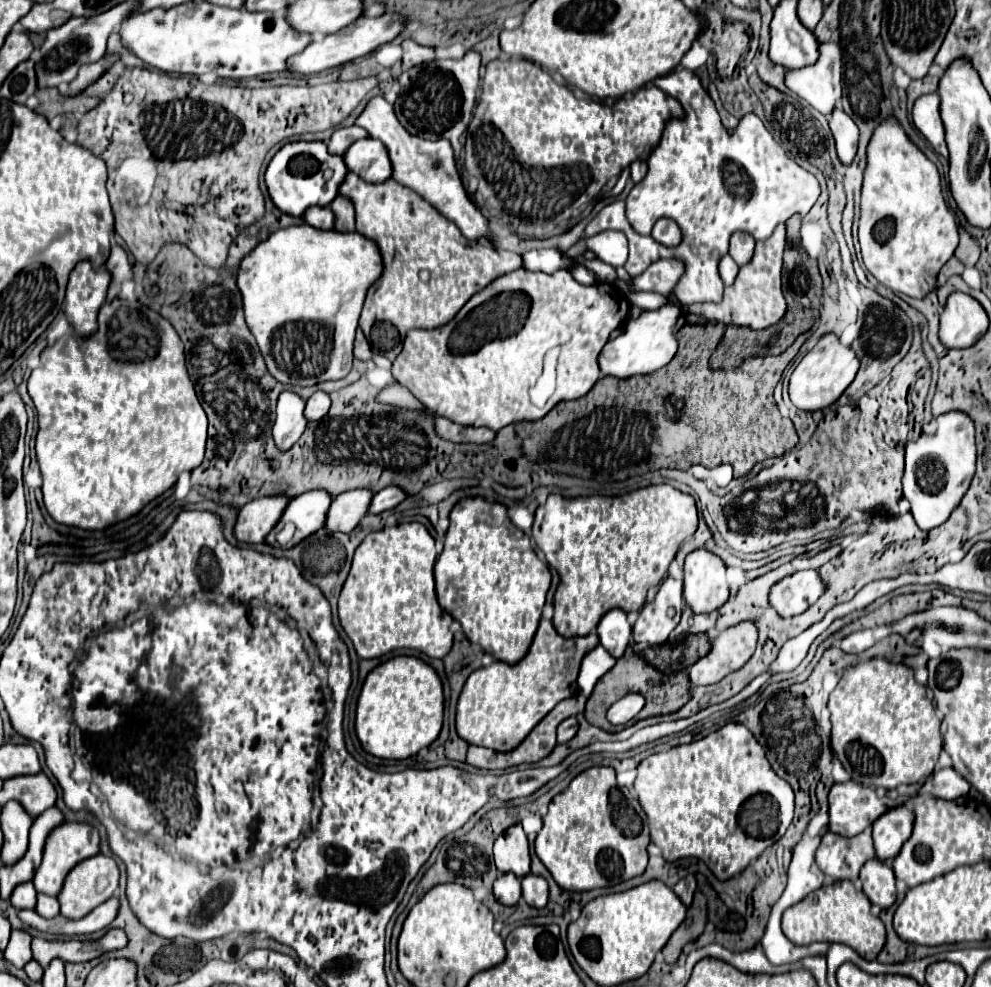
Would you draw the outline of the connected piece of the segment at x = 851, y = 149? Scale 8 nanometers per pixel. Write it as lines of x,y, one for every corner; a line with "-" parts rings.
835,107
835,111
831,113
831,119
829,119
829,127
833,131
833,137
837,143
837,155
839,155
841,163
849,165
855,157
857,139
859,139
859,129
857,129
855,121
849,119
849,115
843,109

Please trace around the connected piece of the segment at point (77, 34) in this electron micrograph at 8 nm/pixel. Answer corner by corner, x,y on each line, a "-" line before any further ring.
129,1
129,3
117,5
101,15
95,15
95,17
73,17
59,29
47,31
45,43
39,49
39,59
35,61
37,87
43,89
43,87
57,87
59,83
69,83
71,79
75,79
77,69
83,63
93,63
97,59
101,59
105,55
109,33
119,29
119,23
129,15
133,5
135,5
135,1

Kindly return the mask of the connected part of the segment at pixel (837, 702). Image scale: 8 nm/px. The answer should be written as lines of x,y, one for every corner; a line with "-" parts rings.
869,659
857,667
849,667
829,695
827,707
831,711
831,749
851,775
851,781
863,783
865,787
897,789
899,785
919,783
933,773
943,749
943,737
939,731
941,721
937,719
927,697
927,687
919,685
913,677
913,671
903,663

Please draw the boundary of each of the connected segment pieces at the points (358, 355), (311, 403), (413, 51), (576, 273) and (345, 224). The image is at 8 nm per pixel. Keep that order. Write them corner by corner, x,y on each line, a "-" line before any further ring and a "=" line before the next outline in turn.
357,329
357,337
355,337
355,349
353,349
353,355
355,355
355,359
361,359
361,361
367,361
367,359
371,359
371,345
367,343
367,339
365,339
365,335
363,335
363,331
361,329
=
317,391
309,397
307,405
305,405
305,419
307,421
317,421
317,419
323,419
323,415
327,415
329,411
329,395
323,393
323,391
=
405,39
401,43
403,47
403,67
415,67
415,65
421,65
425,61
431,61
435,57
435,51
431,47
423,47
423,45
417,45
415,41
411,39
=
582,264
576,265
570,272
574,279
581,284
593,285
598,282
596,274
=
337,197
329,207
335,215
335,231
355,231
355,209
349,199

